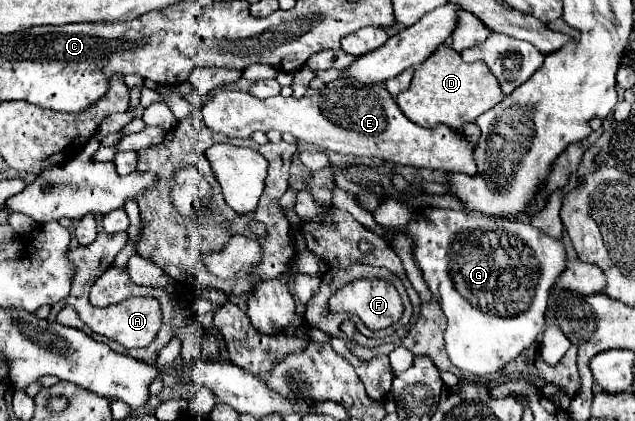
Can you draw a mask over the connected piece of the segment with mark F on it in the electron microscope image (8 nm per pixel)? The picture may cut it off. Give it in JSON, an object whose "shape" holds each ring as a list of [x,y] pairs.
{"shape":[[[356,279],[356,281],[348,283],[344,289],[336,291],[330,297],[328,309],[330,309],[330,313],[347,312],[357,315],[372,331],[394,325],[404,313],[404,305],[402,305],[402,299],[400,299],[396,287],[384,279]]]}

